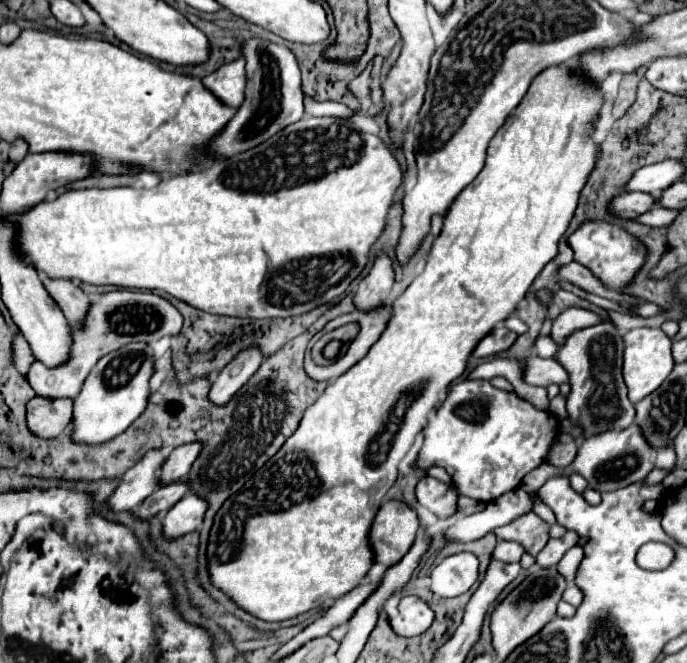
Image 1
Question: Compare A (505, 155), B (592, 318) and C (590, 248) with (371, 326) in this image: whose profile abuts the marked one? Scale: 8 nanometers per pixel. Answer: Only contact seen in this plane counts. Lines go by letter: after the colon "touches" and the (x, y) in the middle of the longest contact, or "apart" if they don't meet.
A: touches (369, 348)
B: apart
C: apart

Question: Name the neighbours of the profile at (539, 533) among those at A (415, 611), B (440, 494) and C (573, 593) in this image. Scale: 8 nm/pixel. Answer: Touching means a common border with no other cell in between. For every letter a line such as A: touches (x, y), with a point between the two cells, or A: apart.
A: apart
B: apart
C: apart

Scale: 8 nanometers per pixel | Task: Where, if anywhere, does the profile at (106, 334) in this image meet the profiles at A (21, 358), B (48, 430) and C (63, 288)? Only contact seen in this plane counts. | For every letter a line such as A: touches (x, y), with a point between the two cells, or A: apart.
A: touches (29, 368)
B: touches (53, 398)
C: touches (83, 316)

